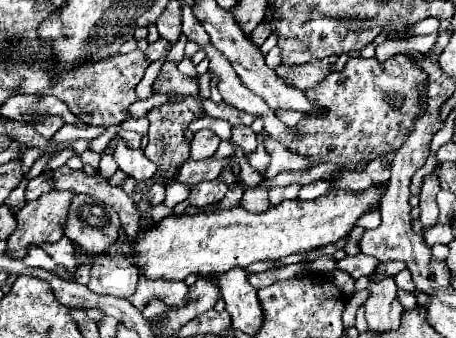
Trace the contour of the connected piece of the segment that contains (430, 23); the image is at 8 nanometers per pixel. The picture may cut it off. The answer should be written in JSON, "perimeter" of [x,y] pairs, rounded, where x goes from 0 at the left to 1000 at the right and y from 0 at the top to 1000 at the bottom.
{"perimeter":[[[941,50],[917,62],[904,80],[890,89],[890,98],[904,104],[934,104],[958,92],[965,74],[965,59],[958,53]]]}

